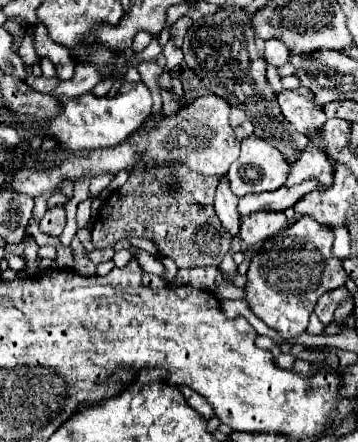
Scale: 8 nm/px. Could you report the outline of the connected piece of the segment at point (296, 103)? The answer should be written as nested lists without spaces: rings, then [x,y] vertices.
[[[300,86],[296,90],[282,90],[278,94],[278,104],[284,118],[302,134],[306,134],[310,128],[324,126],[328,120],[324,108],[316,104],[314,92],[306,90],[306,86]]]

